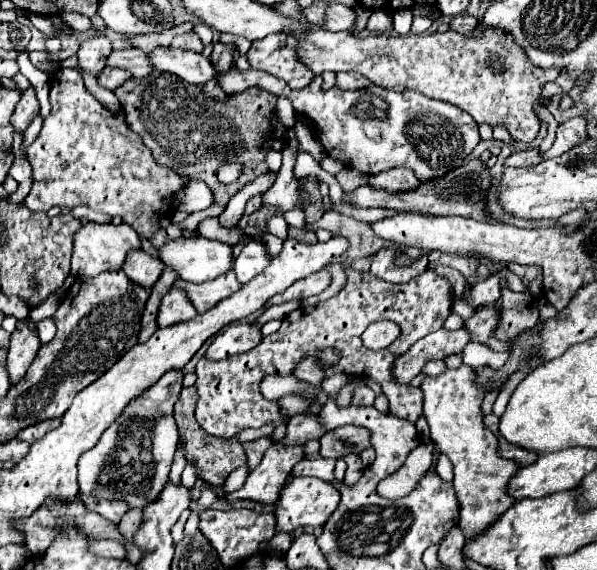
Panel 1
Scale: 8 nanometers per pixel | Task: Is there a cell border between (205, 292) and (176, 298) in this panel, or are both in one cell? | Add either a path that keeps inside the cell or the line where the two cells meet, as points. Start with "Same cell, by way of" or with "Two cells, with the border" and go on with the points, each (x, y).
Two cells, with the border (175, 285), (179, 286), (180, 288), (183, 288), (187, 292), (187, 295), (191, 298), (191, 303), (195, 304), (198, 314)

